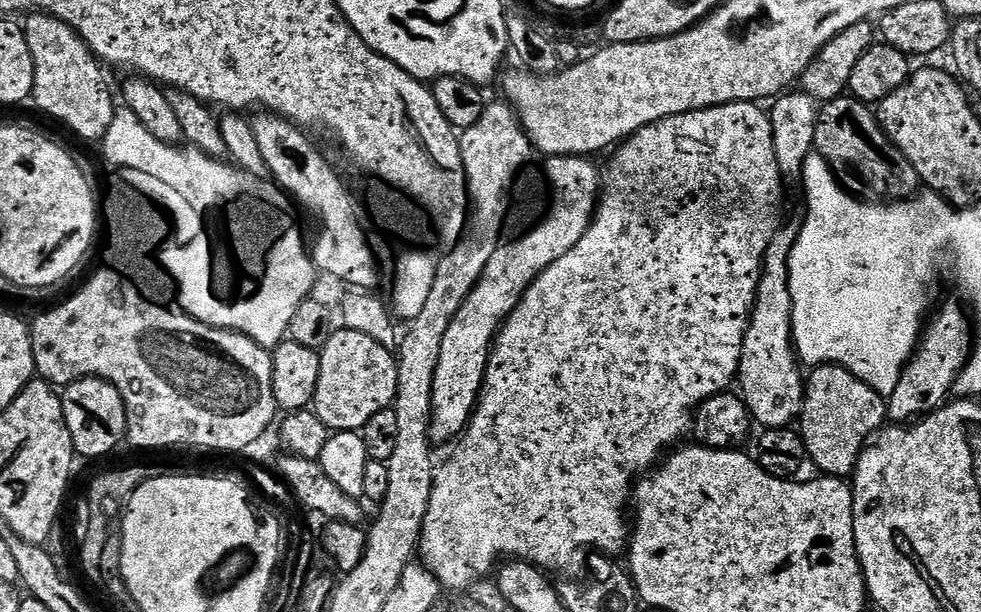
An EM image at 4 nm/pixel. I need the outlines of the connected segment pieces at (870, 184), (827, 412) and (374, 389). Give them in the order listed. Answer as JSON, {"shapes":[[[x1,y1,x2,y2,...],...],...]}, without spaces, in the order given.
{"shapes":[[[855,98,844,99,829,100,819,109,816,118,815,151,824,157,824,161,829,164,837,177,845,178,844,176,849,176,850,179,857,180,869,192,869,194,867,193,869,197,879,198,884,202,895,202,917,195,922,181,919,174,914,170,914,166,910,161,904,159,899,148,884,135,873,115,871,118,868,114,869,109,861,101]],[[834,364,813,367,803,381,803,404,800,405,799,439,804,439,808,456,821,468,824,476,844,478,856,467,856,459,870,437,886,424,882,400,876,397,873,385,857,380,856,375]],[[335,329,319,349,317,384,310,408,333,433,355,433,363,430,374,414,391,405,395,390,395,357,379,343,358,331]]]}

